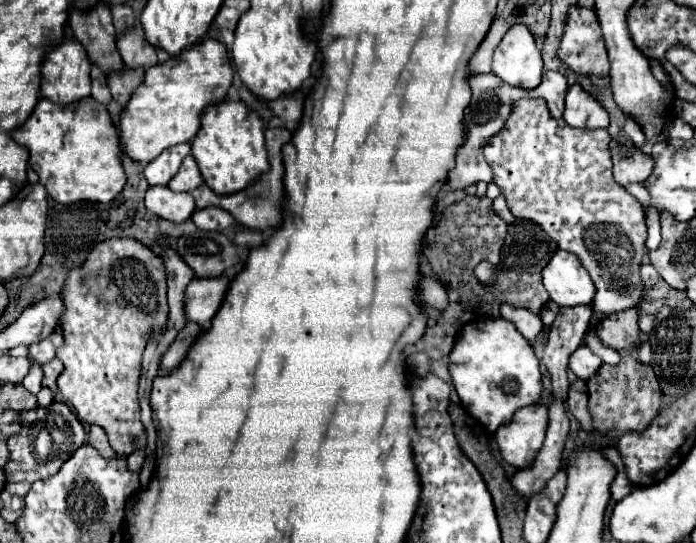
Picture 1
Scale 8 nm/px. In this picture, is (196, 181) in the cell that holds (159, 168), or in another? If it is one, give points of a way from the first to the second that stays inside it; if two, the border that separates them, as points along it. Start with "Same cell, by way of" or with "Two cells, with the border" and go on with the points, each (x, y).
Two cells, with the border (168, 186), (170, 184), (170, 181), (173, 180), (175, 176), (177, 176), (178, 171), (181, 169), (182, 161), (189, 154), (191, 154)

